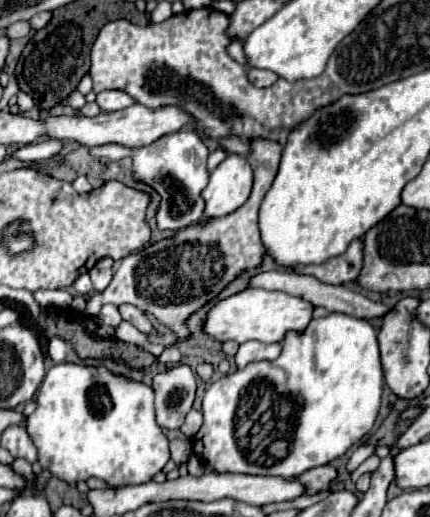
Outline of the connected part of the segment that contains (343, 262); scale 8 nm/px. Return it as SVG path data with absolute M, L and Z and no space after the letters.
M356 238L344 254L334 256L334 258L326 260L324 264L290 266L290 270L294 270L296 274L314 276L316 280L320 280L324 284L348 284L348 282L354 282L362 270L362 264L364 264L362 250L364 250L364 242L362 242L362 238Z

